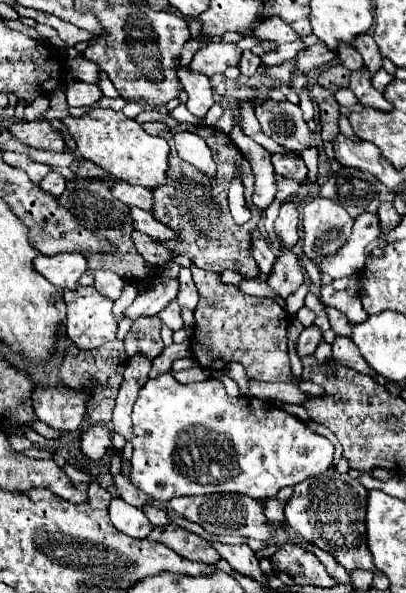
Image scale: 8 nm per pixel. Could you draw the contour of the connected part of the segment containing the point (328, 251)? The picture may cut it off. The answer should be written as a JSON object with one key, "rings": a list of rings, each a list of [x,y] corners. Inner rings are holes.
{"rings":[[[315,197],[303,207],[303,253],[315,265],[333,257],[353,231],[353,219],[349,213],[329,201]]]}

